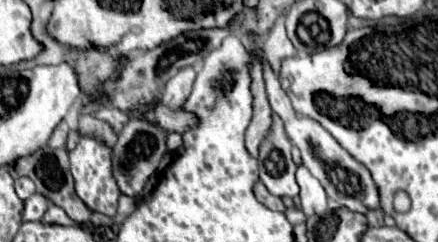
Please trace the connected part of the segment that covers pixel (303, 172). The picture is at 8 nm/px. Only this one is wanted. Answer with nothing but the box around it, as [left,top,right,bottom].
[296,165,326,217]

